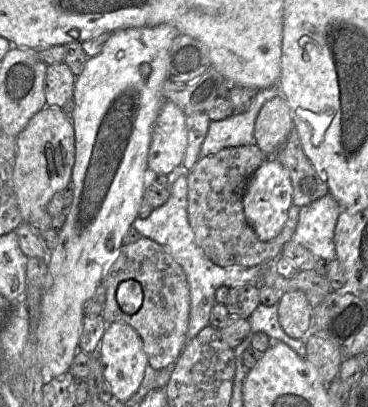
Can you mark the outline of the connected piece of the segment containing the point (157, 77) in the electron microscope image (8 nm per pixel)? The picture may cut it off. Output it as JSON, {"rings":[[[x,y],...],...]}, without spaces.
{"rings":[[[171,24],[114,31],[102,50],[88,57],[82,72],[76,77],[72,117],[75,136],[75,160],[71,175],[73,201],[59,231],[58,244],[46,260],[52,284],[42,297],[40,321],[36,328],[36,357],[42,368],[43,384],[69,371],[79,350],[84,304],[94,295],[106,271],[116,260],[124,245],[123,237],[138,216],[152,130],[165,101],[163,85],[168,79],[168,52],[179,34]]]}

